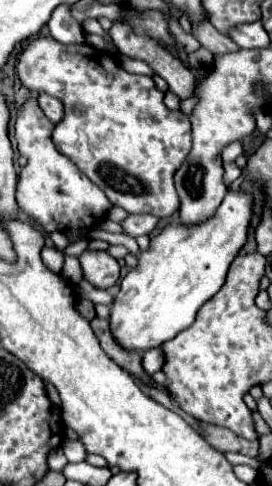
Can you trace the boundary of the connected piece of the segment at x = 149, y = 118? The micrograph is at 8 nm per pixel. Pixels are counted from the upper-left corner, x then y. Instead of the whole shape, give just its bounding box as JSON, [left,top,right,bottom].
[17,36,191,218]

